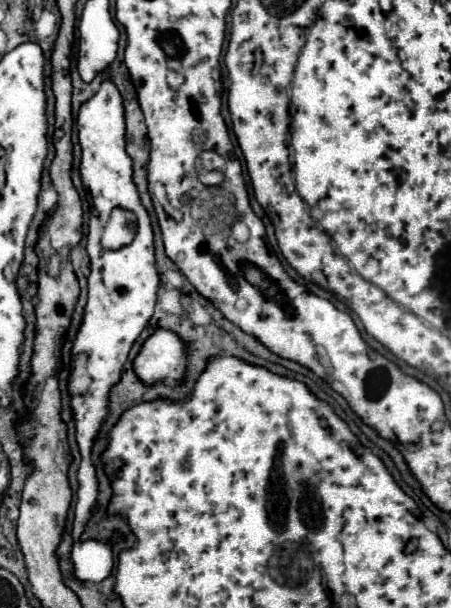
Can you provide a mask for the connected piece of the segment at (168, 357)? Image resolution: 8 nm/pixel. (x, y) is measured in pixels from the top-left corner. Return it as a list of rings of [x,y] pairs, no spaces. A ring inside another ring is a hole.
[[[156,330],[134,360],[136,376],[146,384],[154,384],[156,380],[180,380],[184,368],[184,344],[180,344],[178,336],[168,330]]]

